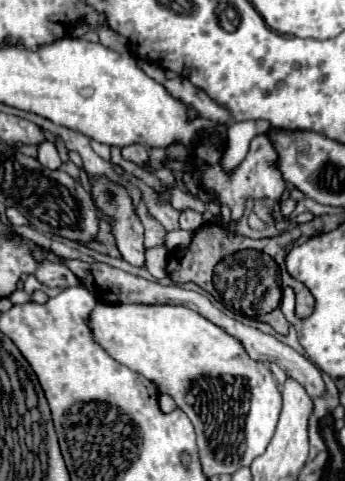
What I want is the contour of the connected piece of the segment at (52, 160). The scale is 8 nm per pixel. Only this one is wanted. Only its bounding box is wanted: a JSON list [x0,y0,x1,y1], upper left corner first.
[38,141,62,169]

